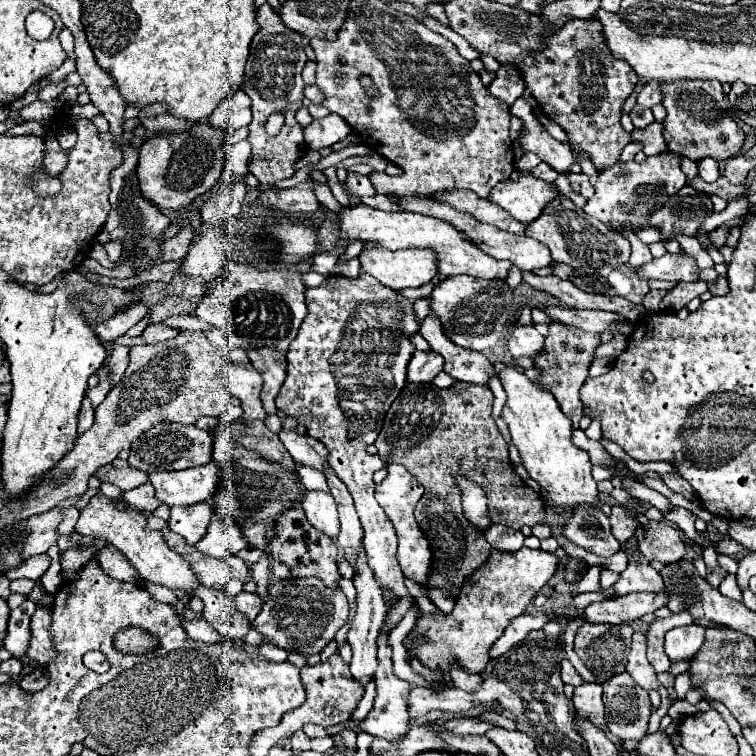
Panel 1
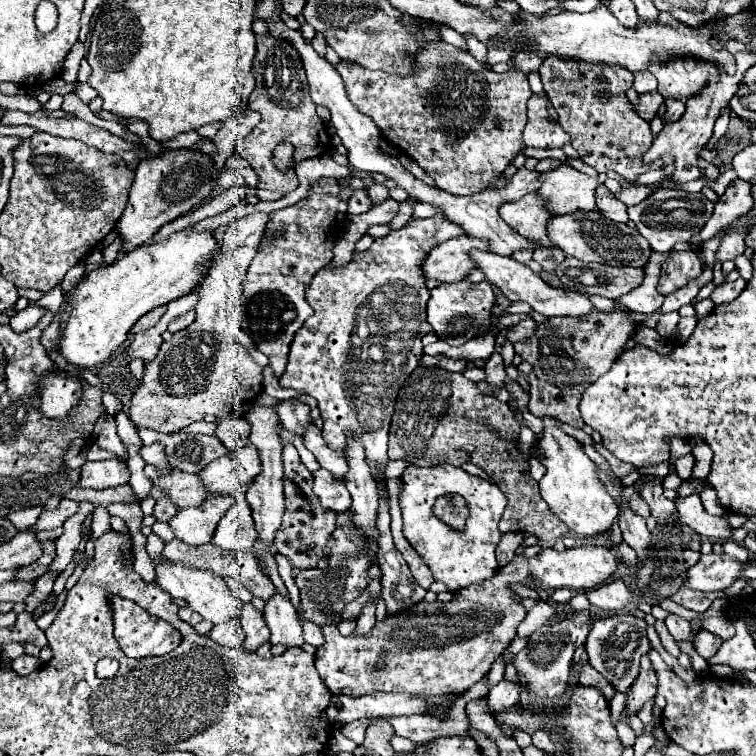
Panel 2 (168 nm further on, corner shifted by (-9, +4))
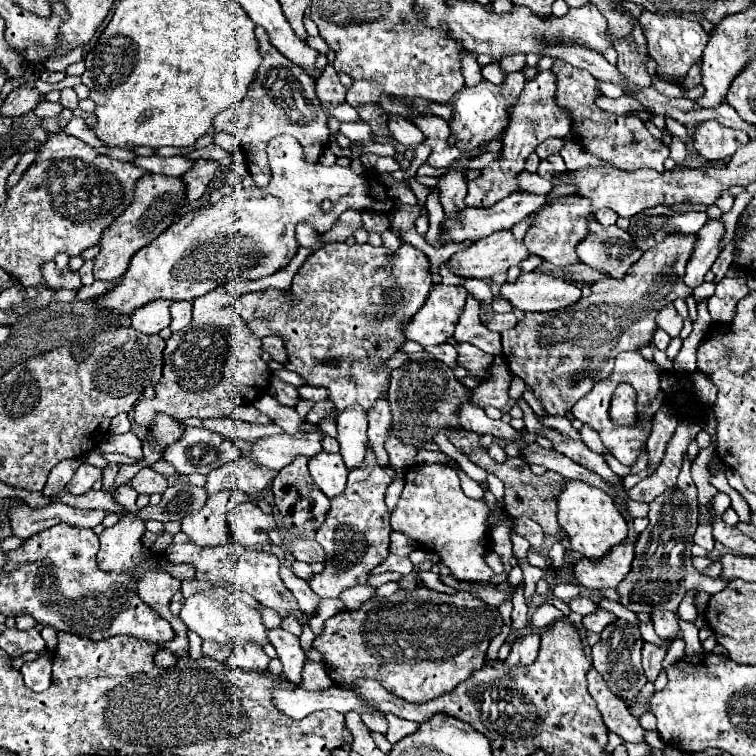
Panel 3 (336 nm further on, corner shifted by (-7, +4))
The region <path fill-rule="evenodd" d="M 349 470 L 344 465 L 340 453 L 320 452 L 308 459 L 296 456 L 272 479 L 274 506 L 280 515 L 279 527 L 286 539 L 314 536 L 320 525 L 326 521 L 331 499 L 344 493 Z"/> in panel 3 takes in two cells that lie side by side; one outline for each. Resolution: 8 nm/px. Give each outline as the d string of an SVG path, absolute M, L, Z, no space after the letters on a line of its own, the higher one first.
M320 452L309 459L309 474L313 484L329 499L344 493L349 470L344 465L340 453Z
M296 456L294 461L284 466L271 482L274 506L280 515L279 527L286 539L314 536L320 525L326 521L331 507L331 499L313 484L308 464L309 459L306 456Z

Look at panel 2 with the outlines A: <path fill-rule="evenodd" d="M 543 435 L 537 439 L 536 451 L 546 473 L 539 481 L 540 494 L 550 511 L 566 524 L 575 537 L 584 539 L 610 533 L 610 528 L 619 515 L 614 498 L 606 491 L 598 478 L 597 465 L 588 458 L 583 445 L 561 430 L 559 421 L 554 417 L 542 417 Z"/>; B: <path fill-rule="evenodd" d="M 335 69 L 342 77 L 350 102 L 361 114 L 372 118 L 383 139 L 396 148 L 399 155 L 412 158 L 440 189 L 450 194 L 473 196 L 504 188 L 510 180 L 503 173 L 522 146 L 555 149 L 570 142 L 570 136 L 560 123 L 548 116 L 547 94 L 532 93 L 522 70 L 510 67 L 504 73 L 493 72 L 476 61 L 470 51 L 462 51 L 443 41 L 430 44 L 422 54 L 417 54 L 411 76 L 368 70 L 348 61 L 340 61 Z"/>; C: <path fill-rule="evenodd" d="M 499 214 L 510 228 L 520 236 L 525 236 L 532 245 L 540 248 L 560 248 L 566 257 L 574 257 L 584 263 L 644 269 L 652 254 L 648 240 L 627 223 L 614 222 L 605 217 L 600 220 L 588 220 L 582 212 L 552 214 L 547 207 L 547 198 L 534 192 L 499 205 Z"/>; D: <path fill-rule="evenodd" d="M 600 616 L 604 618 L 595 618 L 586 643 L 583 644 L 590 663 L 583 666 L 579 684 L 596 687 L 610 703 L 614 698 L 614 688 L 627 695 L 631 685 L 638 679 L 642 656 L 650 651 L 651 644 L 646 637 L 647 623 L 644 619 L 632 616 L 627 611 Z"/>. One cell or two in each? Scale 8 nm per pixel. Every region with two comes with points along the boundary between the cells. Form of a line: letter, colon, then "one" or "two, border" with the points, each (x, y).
A: one
B: two, border (533, 93), (526, 103), (526, 120), (521, 131), (523, 145)
C: two, border (554, 214), (546, 225), (546, 234), (555, 246)
D: two, border (589, 664), (602, 676), (613, 688)

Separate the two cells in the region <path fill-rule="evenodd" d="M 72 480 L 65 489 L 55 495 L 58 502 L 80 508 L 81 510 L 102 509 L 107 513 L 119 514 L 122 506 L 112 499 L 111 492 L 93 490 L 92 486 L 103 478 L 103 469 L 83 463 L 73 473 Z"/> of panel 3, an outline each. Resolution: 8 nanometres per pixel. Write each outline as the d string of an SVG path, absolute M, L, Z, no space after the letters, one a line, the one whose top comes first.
M83 463L75 470L73 475L72 480L66 484L65 489L67 489L70 494L79 496L92 490L92 486L102 480L103 469Z
M63 489L54 496L58 502L80 508L81 510L102 509L107 513L119 514L122 506L119 506L114 499L112 499L111 492L103 492L102 490L90 490L85 492L84 495L74 496Z

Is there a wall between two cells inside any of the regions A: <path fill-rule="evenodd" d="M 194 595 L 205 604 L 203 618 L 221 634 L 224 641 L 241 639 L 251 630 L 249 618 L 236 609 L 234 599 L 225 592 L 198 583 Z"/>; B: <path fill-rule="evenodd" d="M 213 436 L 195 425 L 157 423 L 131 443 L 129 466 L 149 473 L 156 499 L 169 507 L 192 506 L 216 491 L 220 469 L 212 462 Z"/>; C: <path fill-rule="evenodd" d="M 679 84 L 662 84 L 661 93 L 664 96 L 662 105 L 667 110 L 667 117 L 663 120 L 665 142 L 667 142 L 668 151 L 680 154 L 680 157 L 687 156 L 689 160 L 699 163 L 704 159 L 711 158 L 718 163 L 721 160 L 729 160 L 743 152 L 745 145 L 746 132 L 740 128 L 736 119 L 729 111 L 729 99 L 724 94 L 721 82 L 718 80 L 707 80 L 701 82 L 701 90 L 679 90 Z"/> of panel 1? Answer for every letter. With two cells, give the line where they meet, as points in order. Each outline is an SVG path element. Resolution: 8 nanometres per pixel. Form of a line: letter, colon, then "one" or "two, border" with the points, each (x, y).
A: one
B: two, border (211, 462), (209, 461), (203, 465), (186, 469), (156, 470), (149, 473)
C: one

